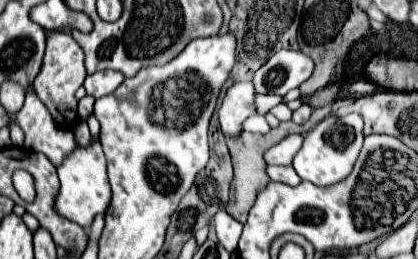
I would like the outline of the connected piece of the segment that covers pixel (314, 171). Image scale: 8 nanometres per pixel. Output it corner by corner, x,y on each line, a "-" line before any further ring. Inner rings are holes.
351,113
351,115
341,117
341,119
337,119
337,121
333,121
333,117
327,117
327,119
323,119
317,127
313,127
313,129
305,135
303,145
301,145
301,149
295,153
291,165
293,165
293,169
297,171
297,175
299,175
301,179
305,179
305,181
311,181
311,183
321,185
321,187
333,185
333,183
345,179
345,175
349,175
349,171
353,169
353,163
357,161
357,155
359,155
359,151
361,151
361,143
363,143
363,119
361,119
357,113
-
337,125
351,127
353,133
355,133
355,139
353,139
343,151
337,151
337,147
327,139
327,135
333,133
333,129
335,129

